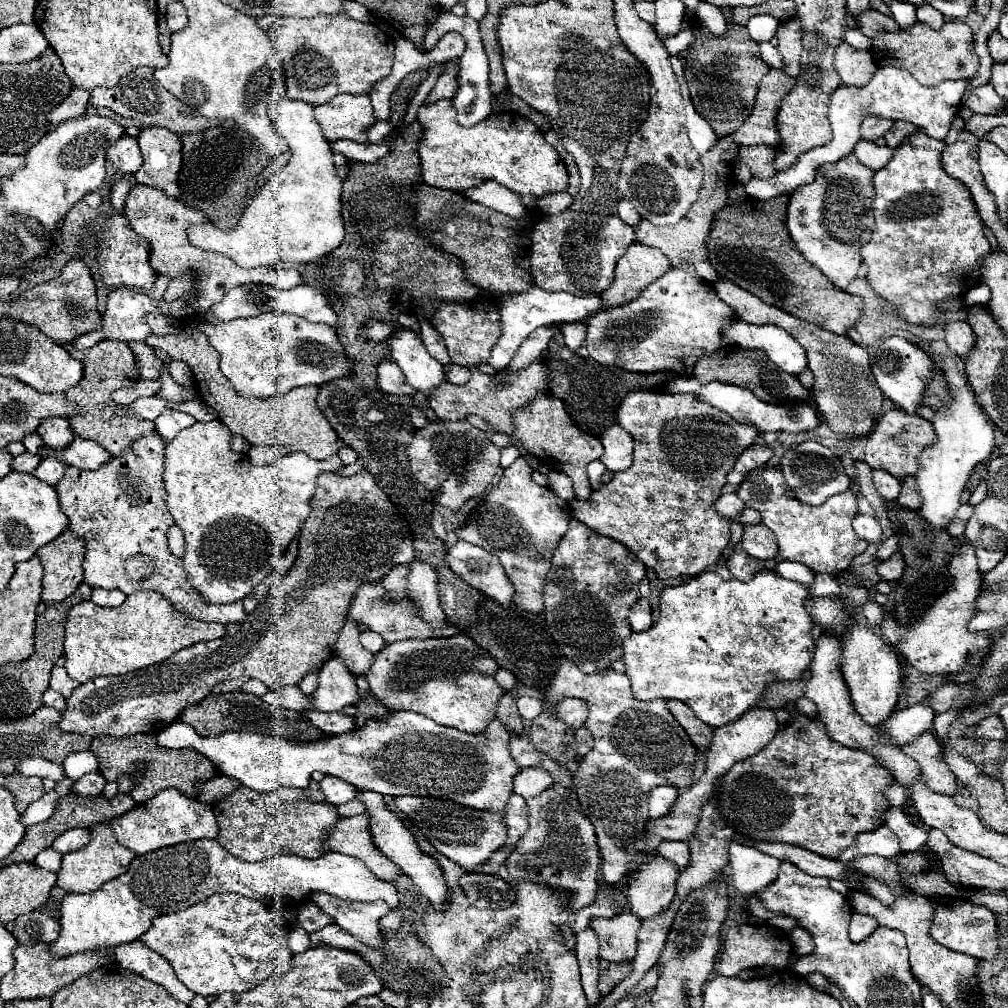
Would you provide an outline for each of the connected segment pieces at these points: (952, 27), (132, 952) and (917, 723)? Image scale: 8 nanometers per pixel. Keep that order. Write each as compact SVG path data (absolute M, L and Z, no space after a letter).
M961 20L945 22L941 30L917 22L909 30L879 34L873 38L871 54L879 66L889 64L903 68L925 86L937 86L945 80L971 80L979 70L979 56L973 48L973 30Z
M141 940L121 944L113 952L115 952L115 960L123 968L137 972L139 976L143 976L155 984L161 984L173 998L189 1004L197 996L195 992L185 988L183 982L177 980L173 966L163 956L159 956L157 952L153 952L151 948L141 944Z
M927 698L919 702L919 706L909 706L895 710L883 724L883 732L893 738L897 744L911 744L921 734L933 730L933 718L935 710L931 710Z

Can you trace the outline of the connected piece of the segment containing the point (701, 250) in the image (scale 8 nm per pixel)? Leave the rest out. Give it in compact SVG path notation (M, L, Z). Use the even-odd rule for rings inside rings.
M725 136L707 154L703 154L701 156L701 164L705 168L703 186L701 186L697 202L691 206L691 210L687 212L687 216L679 224L675 224L675 226L655 226L649 220L641 220L635 226L637 242L641 242L645 246L659 248L669 258L671 264L677 264L681 260L693 262L697 276L701 276L707 282L721 280L721 276L717 276L717 270L709 264L709 248L705 248L705 244L709 242L709 232L711 232L715 214L727 204L727 198L729 198L729 184L731 184L731 178L733 178L733 166L723 156L725 156L727 150L739 150L739 146L741 144L737 144L733 140L733 136Z

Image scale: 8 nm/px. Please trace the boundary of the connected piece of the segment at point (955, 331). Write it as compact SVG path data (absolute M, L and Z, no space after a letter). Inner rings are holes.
M951 322L945 326L945 342L959 358L967 358L977 340L967 322Z

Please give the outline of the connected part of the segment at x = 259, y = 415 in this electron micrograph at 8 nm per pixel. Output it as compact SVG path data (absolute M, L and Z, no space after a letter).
M195 316L185 320L181 334L149 336L145 342L153 348L165 350L167 356L171 356L173 360L183 360L189 364L199 398L217 410L219 420L223 424L227 424L233 434L241 434L251 444L285 446L285 448L289 448L289 452L305 452L307 456L311 456L315 460L325 460L325 458L337 454L337 448L335 448L337 434L315 404L315 396L319 392L317 386L293 388L291 392L287 392L283 396L273 396L273 398L265 398L265 400L239 396L235 392L235 388L229 384L229 380L225 380L225 376L221 376L217 350L209 344L207 336L197 330Z

